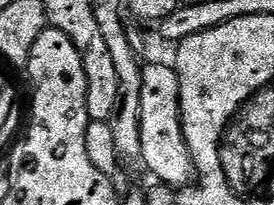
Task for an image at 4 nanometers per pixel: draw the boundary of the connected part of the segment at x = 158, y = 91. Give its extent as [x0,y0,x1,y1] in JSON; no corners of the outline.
[142,65,197,188]

